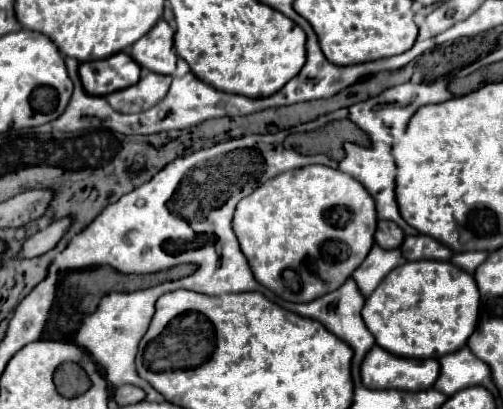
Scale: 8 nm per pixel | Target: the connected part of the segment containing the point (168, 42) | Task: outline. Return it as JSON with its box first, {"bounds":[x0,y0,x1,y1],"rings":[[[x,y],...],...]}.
{"bounds":[131,19,177,75],"rings":[[[161,19],[145,37],[141,37],[131,47],[131,57],[145,69],[161,75],[171,75],[175,71],[177,55],[173,51],[173,29],[165,19]]]}

